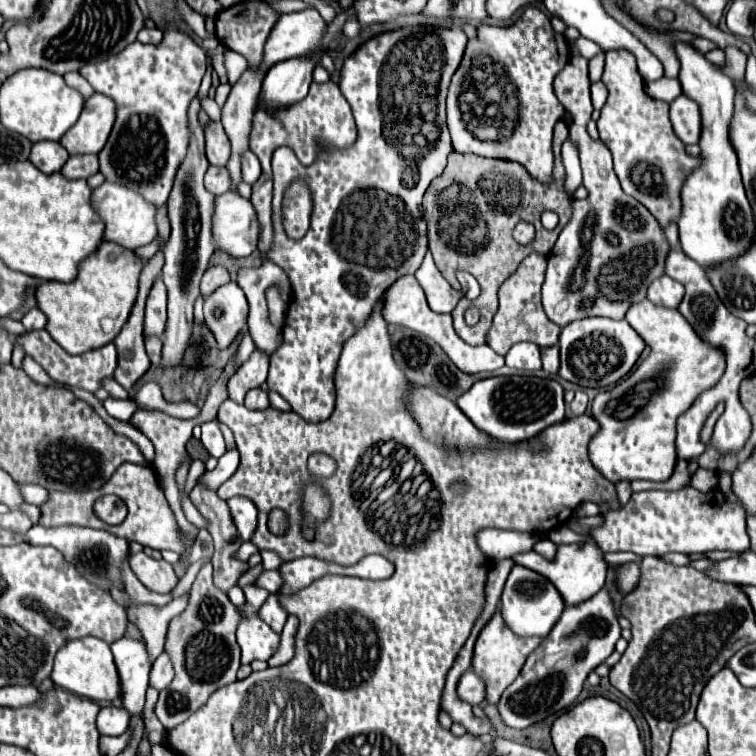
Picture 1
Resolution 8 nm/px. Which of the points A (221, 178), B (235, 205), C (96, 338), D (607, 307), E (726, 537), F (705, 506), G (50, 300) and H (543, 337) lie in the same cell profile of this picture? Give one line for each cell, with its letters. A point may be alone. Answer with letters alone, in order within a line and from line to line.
A
B
C G
D
E F
H

